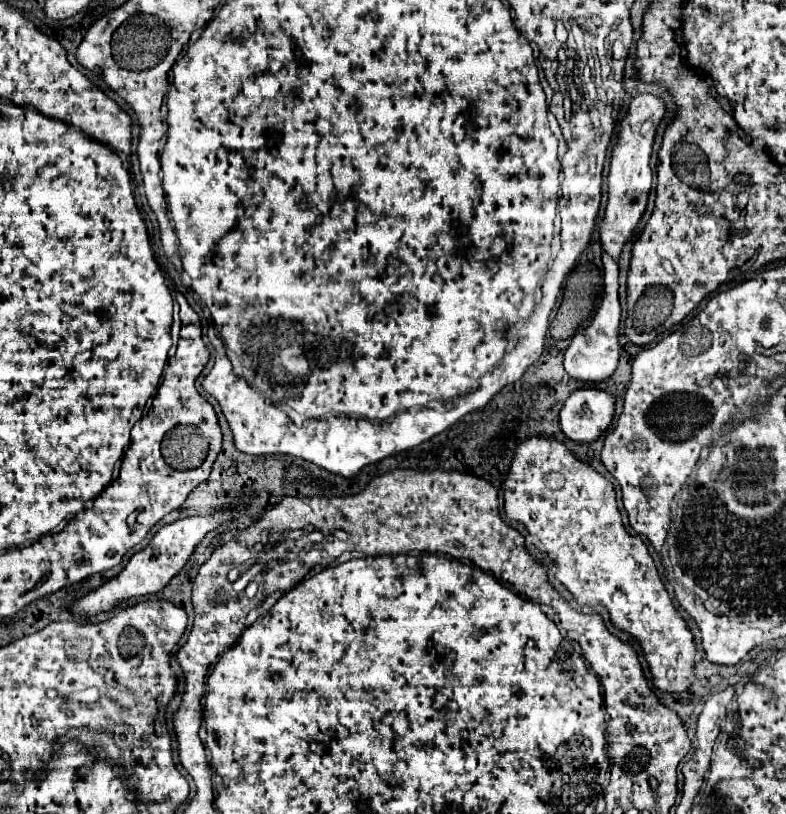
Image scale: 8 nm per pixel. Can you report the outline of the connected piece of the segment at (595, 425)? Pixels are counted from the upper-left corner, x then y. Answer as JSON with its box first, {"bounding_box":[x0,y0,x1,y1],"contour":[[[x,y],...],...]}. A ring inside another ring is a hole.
{"bounding_box":[561,388,615,444],"contour":[[[581,388],[573,392],[561,408],[561,430],[577,444],[591,444],[611,426],[615,398],[597,388]]]}

